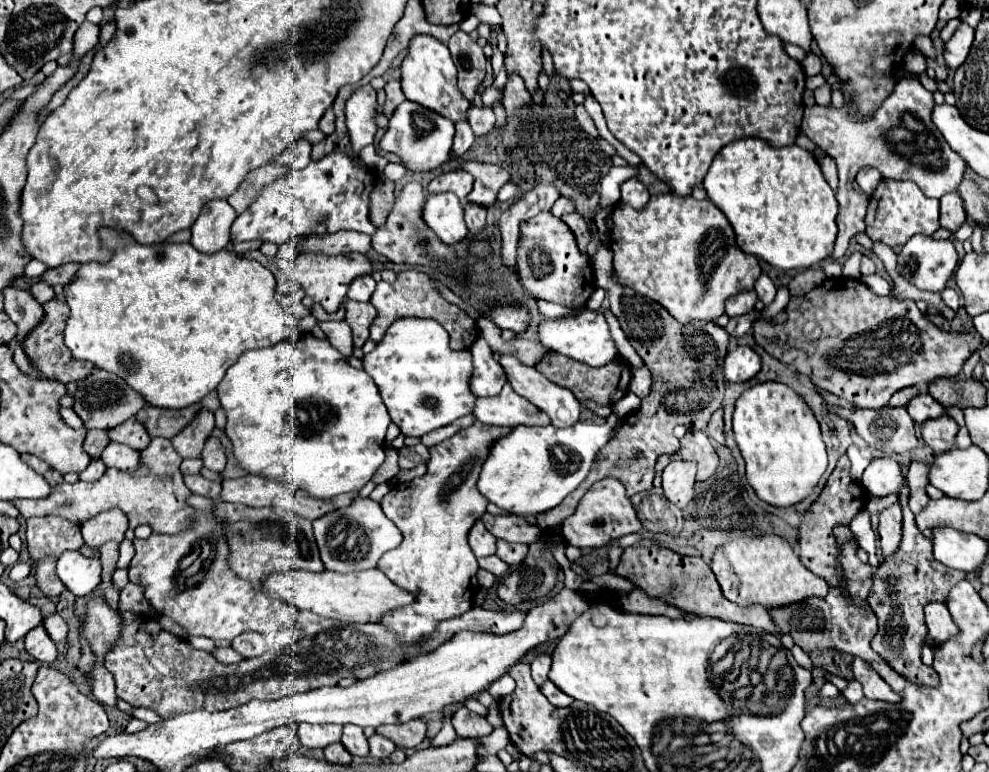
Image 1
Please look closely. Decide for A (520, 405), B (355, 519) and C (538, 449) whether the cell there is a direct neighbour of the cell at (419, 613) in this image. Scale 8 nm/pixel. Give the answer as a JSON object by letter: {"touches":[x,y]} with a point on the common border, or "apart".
{"A":{"touches":[492,425]},"B":{"touches":[396,526]},"C":{"touches":[482,465]}}

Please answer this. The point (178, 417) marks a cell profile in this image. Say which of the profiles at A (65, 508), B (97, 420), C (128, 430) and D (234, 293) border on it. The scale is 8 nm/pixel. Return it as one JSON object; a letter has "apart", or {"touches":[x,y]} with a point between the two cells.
{"A":{"touches":[162,436]},"B":{"touches":[140,409]},"C":{"touches":[143,426]},"D":{"touches":[171,408]}}

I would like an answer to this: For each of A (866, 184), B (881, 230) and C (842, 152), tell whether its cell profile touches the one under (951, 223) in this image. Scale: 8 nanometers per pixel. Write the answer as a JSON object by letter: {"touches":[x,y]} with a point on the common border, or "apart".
{"A":"apart","B":{"touches":[939,213]},"C":{"touches":[948,193]}}

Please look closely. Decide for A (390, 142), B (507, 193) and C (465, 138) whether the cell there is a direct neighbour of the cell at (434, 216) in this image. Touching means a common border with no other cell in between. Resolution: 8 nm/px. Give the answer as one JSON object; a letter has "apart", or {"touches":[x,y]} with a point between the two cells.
{"A":"apart","B":"apart","C":"apart"}

